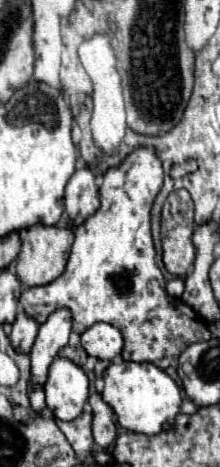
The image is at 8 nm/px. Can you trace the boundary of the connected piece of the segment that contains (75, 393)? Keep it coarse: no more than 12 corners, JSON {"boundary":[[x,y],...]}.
{"boundary":[[65,357],[49,367],[45,403],[61,421],[81,415],[89,379]]}

